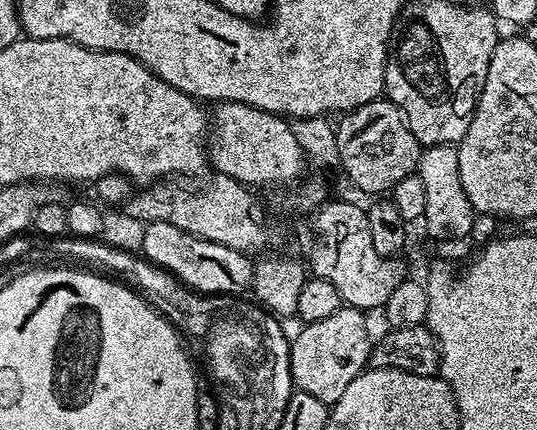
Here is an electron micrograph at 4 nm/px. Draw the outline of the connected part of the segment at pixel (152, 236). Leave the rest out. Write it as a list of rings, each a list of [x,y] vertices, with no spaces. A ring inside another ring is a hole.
[[[153,222],[142,229],[143,258],[151,260],[157,267],[164,267],[182,283],[187,284],[192,292],[235,297],[238,296],[238,291],[243,291],[246,287],[248,290],[252,286],[253,263],[252,260],[247,260],[250,258],[244,252],[217,245],[217,241],[193,237],[185,233],[185,229],[177,229],[177,225],[172,223]]]

